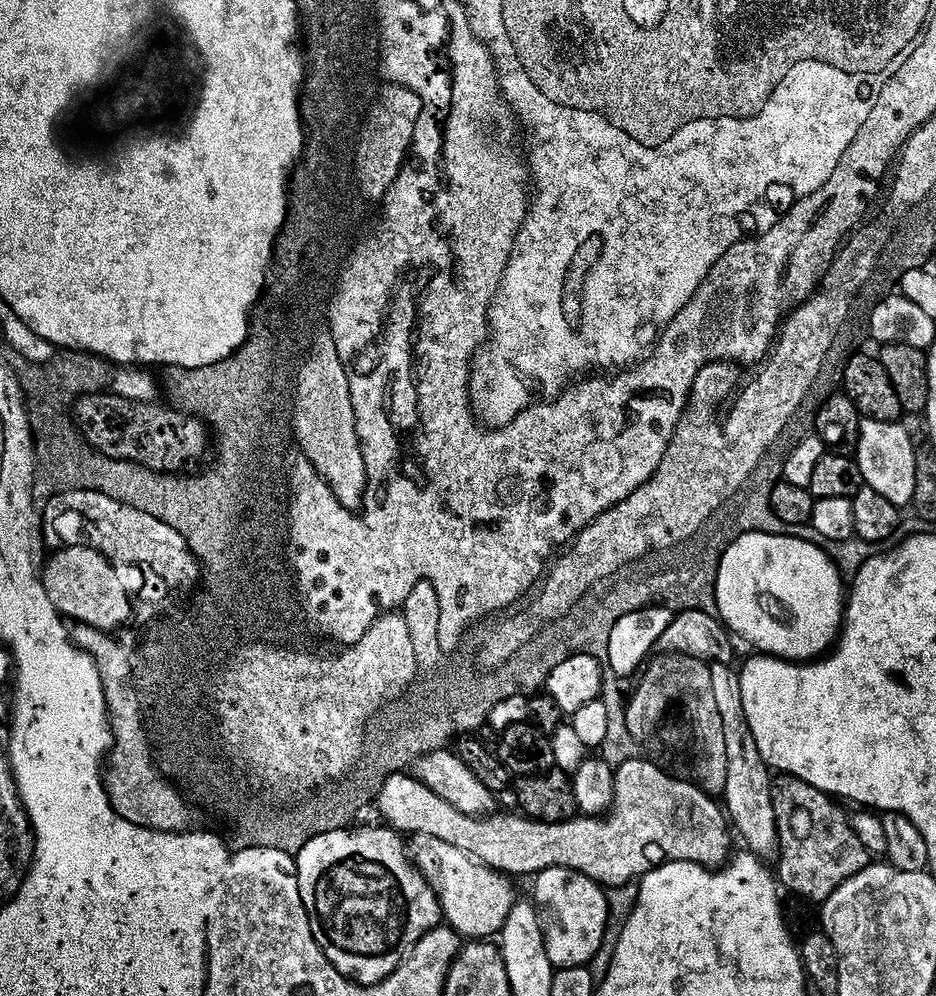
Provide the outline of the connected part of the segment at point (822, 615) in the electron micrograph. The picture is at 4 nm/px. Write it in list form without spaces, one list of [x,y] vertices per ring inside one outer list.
[[[746,532],[729,540],[720,555],[714,581],[715,615],[729,633],[749,640],[756,647],[753,649],[761,653],[793,662],[807,662],[825,655],[837,639],[845,603],[846,588],[835,562],[818,545],[800,537]]]

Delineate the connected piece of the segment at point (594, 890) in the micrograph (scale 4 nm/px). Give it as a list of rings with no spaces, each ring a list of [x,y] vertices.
[[[547,868],[535,873],[532,896],[544,930],[544,945],[550,962],[556,968],[578,968],[587,965],[595,952],[601,951],[606,937],[604,927],[608,921],[610,903],[604,897],[605,889],[569,868]]]

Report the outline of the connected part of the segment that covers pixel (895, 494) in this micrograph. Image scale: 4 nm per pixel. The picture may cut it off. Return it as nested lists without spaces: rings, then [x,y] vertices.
[[[861,419],[860,430],[856,434],[854,445],[854,459],[856,465],[860,467],[864,483],[878,490],[882,498],[890,498],[890,502],[898,506],[908,506],[911,505],[914,494],[917,449],[912,448],[912,440],[902,425],[903,423],[891,420]]]

